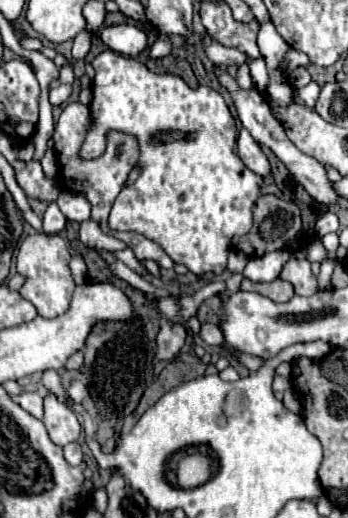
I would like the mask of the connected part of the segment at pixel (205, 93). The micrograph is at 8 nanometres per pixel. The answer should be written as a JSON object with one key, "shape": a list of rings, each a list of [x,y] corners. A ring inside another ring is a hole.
{"shape":[[[102,51],[96,55],[92,67],[96,71],[90,101],[92,125],[90,131],[86,131],[78,155],[82,159],[96,159],[104,155],[106,135],[110,131],[132,135],[140,147],[140,157],[136,161],[140,175],[134,185],[124,187],[116,197],[108,217],[110,229],[144,235],[146,239],[158,243],[174,263],[186,265],[194,275],[224,271],[230,253],[230,239],[234,235],[246,235],[253,225],[252,207],[258,199],[262,177],[248,171],[234,153],[238,131],[222,95],[202,85],[192,89],[178,75],[150,73],[144,63],[114,51]]]}

